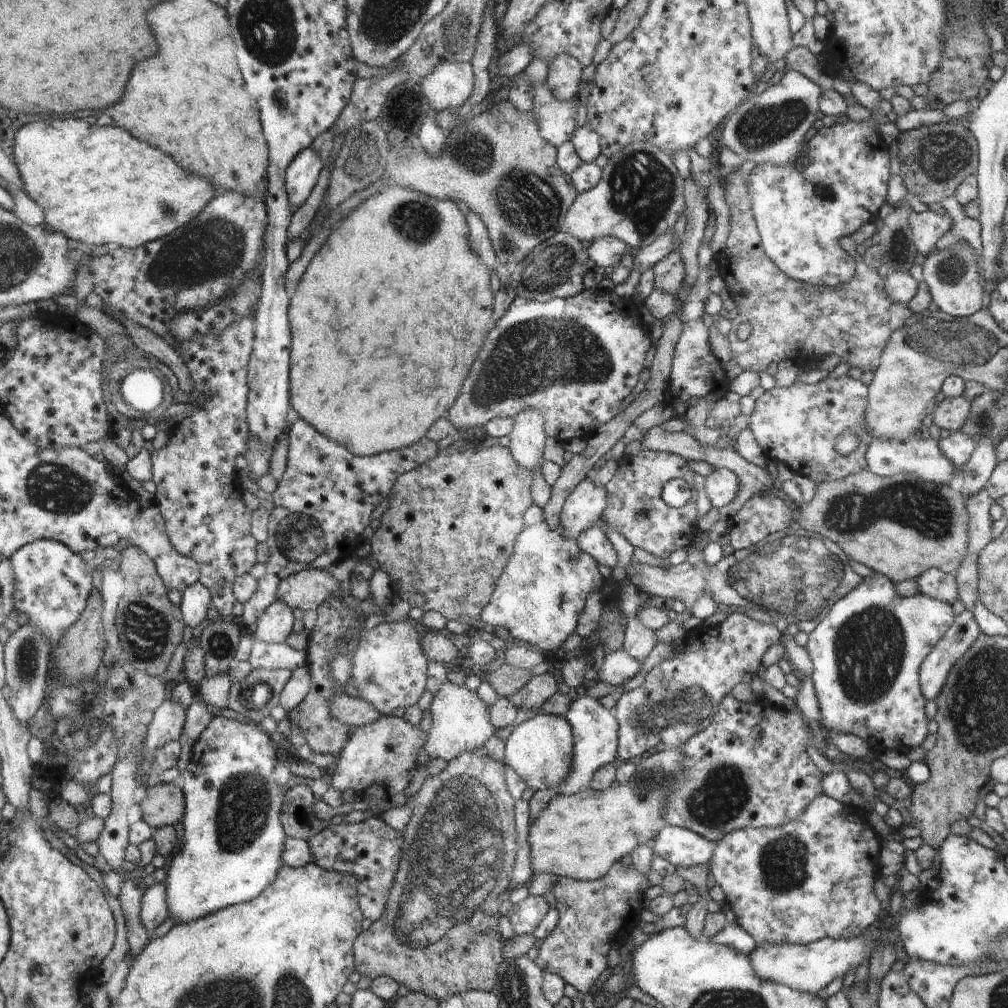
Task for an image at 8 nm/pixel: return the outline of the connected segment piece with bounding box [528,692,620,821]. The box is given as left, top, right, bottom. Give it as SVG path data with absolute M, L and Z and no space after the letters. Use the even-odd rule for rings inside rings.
M581 692L569 707L569 712L565 719L573 727L575 746L572 770L569 772L568 779L558 784L558 786L536 791L536 794L528 802L531 810L530 821L535 817L537 810L542 810L554 796L573 795L589 788L589 782L600 768L605 767L608 763L616 763L618 760L617 747L620 744L618 720L613 711L606 709L600 703L600 700Z

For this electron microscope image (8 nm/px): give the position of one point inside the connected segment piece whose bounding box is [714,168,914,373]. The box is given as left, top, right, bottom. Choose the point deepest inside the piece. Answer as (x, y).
(854, 320)

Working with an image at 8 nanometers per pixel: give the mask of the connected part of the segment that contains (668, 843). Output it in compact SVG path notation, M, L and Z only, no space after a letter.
M663 824L654 838L654 854L675 867L708 865L715 843L682 827Z

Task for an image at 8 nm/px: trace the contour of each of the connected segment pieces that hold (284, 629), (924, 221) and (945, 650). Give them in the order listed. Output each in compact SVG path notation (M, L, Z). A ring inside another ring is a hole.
M274 601L257 620L255 638L270 644L285 644L294 626L293 609Z
M930 211L911 212L908 217L913 232L913 241L918 252L918 259L928 256L934 250L936 242L953 226L953 220L948 214Z
M963 611L956 622L946 631L942 642L929 652L921 664L921 691L928 699L936 698L944 680L956 661L974 644L981 630L972 611Z

